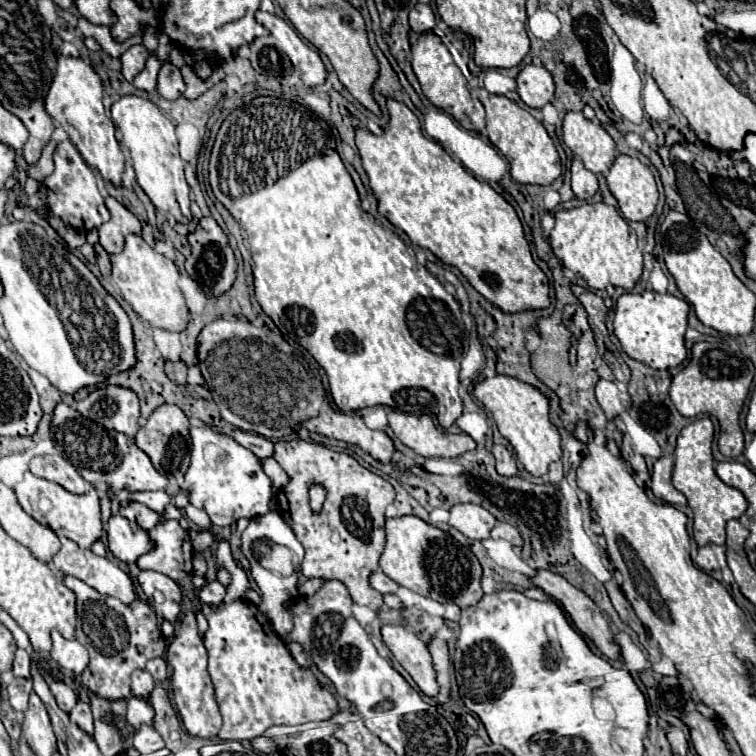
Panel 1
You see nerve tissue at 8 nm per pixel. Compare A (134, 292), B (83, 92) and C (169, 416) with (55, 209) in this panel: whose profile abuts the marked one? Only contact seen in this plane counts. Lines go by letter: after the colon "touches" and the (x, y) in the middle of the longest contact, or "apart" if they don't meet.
A: apart
B: touches (81, 155)
C: apart

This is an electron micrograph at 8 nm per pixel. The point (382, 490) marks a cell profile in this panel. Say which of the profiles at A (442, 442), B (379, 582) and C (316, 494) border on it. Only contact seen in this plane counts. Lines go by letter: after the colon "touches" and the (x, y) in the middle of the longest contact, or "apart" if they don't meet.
A: apart
B: touches (370, 585)
C: touches (309, 497)

